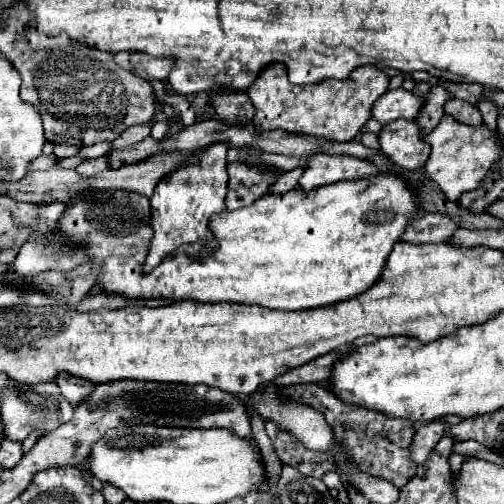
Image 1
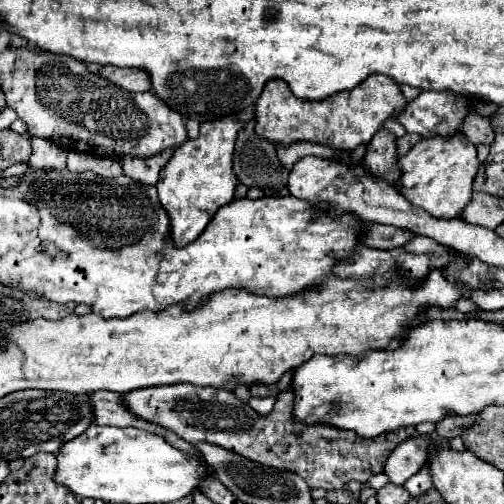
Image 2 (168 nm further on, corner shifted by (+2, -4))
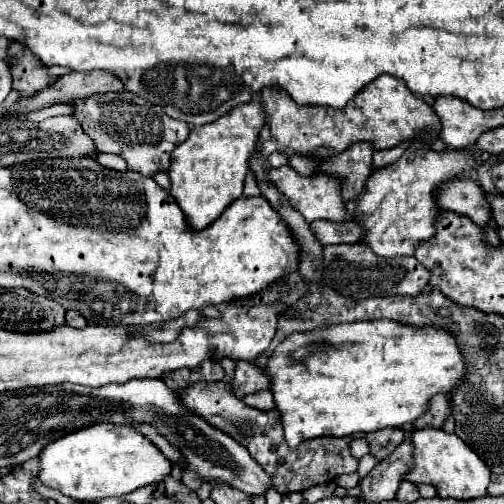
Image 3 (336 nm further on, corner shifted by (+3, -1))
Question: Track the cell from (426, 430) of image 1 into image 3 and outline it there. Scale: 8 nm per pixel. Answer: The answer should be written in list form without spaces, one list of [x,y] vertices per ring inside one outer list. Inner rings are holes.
[[[404,441],[390,457],[376,465],[364,479],[360,479],[360,501],[382,503],[396,497],[402,475],[412,465],[412,443]]]

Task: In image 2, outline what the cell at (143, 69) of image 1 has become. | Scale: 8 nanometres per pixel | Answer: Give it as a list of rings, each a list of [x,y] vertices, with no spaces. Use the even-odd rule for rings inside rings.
[[[103,66],[99,72],[103,78],[113,84],[129,90],[129,92],[145,92],[151,90],[151,78],[147,78],[147,70],[135,68],[119,68],[119,66]]]

